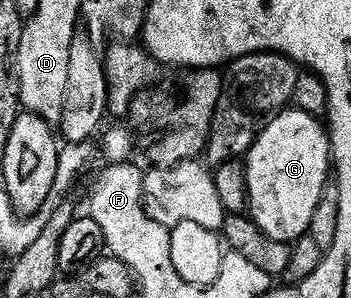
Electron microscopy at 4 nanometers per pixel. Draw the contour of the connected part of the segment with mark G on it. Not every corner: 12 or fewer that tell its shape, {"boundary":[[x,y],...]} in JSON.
{"boundary":[[276,113],[245,155],[249,217],[288,244],[333,174],[324,123]]}

